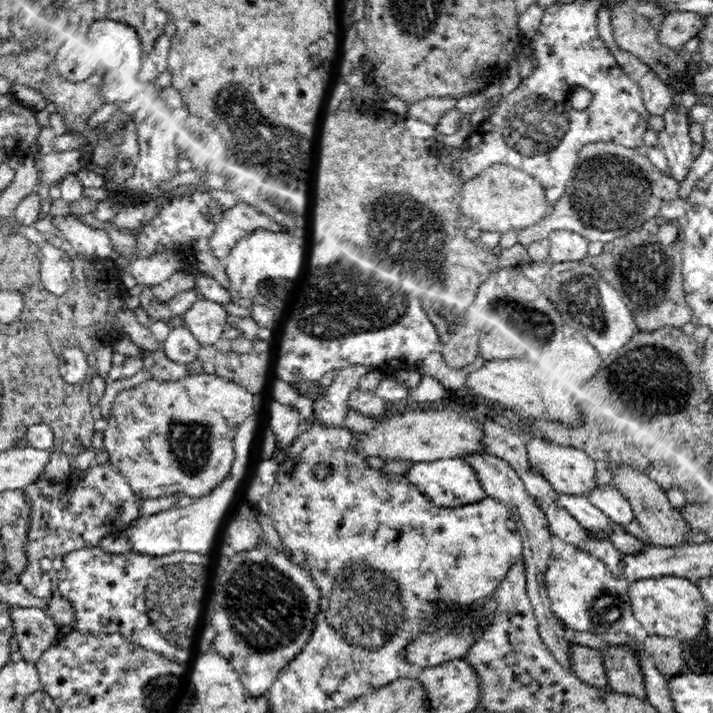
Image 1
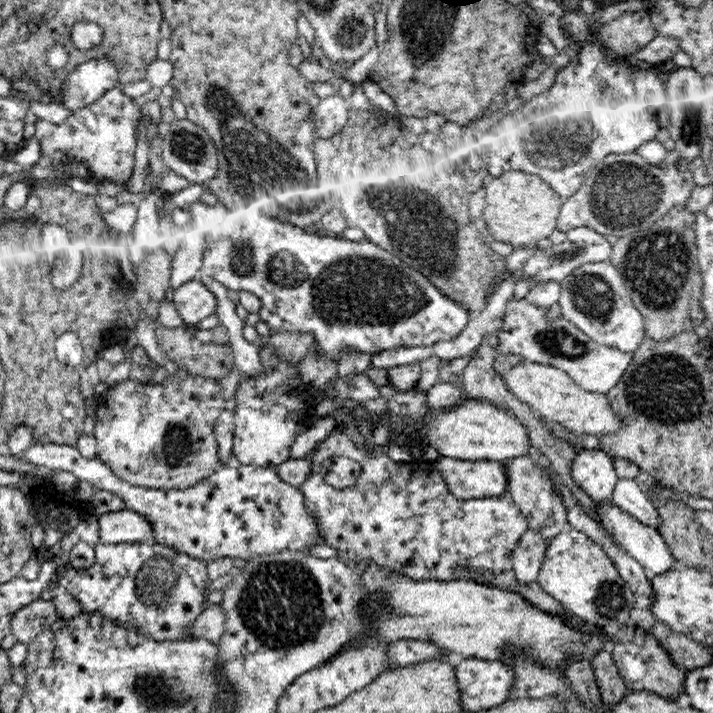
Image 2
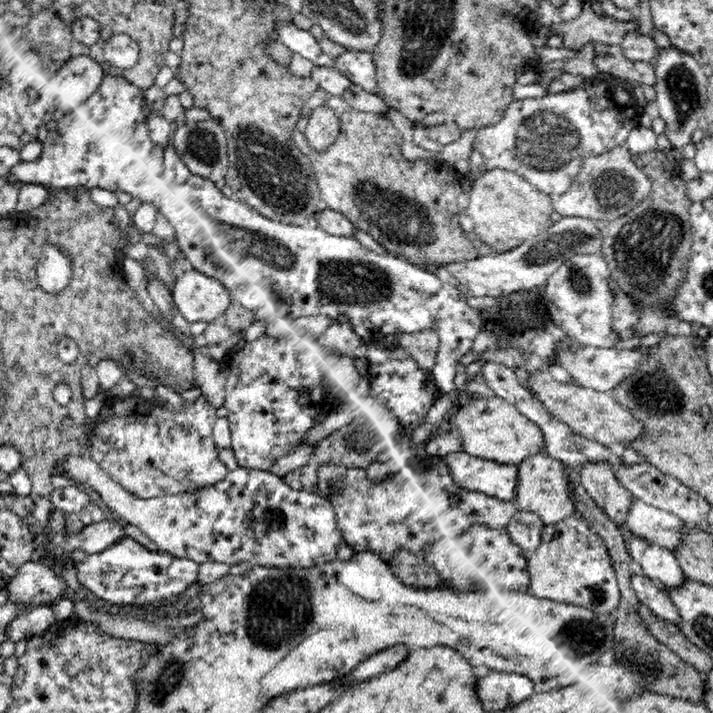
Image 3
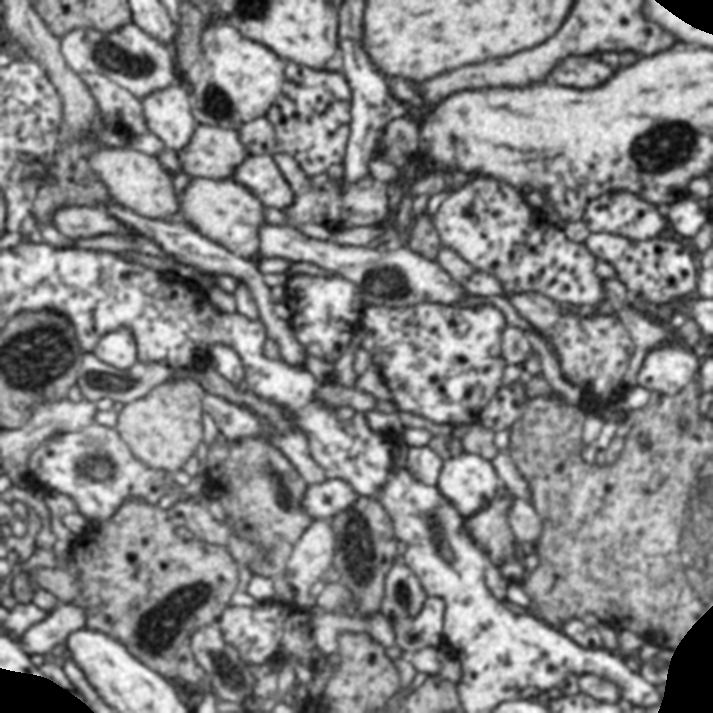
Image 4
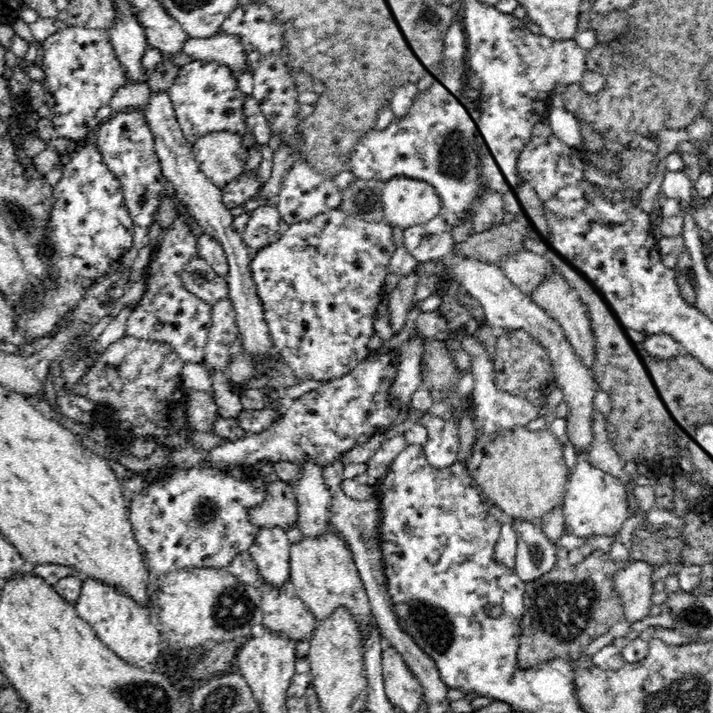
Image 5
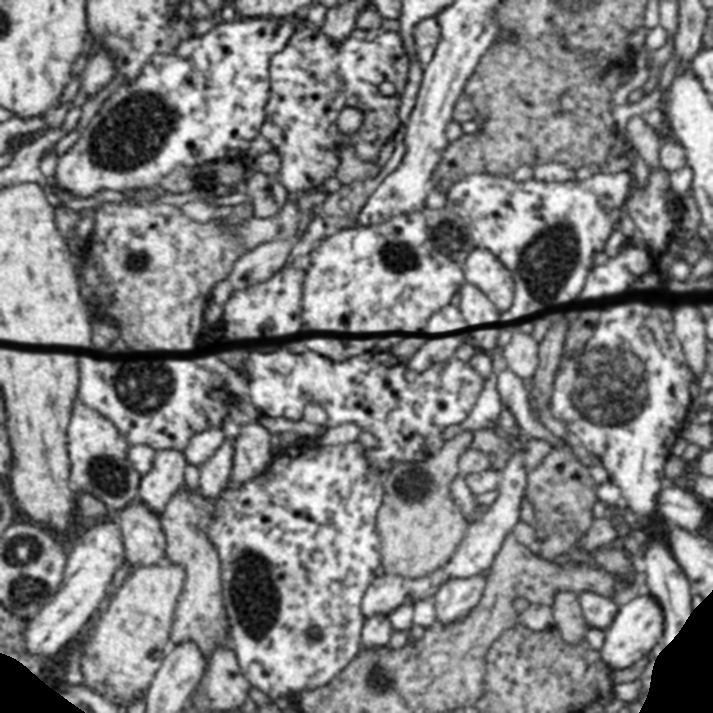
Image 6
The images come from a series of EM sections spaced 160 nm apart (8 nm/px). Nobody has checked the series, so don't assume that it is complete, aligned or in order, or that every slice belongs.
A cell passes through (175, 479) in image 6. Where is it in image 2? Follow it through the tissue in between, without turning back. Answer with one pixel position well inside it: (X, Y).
(465, 479)

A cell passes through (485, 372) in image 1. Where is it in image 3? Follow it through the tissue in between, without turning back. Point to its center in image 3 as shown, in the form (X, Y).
(598, 416)

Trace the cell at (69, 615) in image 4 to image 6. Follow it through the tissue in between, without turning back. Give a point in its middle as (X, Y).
(599, 613)

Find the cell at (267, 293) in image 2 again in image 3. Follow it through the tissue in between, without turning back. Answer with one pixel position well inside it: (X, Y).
(302, 272)

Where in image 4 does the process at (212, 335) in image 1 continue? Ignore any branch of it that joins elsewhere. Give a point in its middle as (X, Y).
(469, 480)

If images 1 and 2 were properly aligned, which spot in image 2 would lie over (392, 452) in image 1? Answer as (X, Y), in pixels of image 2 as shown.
(405, 450)

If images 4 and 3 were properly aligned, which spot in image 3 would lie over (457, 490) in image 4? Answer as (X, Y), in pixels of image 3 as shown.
(215, 278)

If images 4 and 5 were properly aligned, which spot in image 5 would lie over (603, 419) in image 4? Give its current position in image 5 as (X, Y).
(280, 112)

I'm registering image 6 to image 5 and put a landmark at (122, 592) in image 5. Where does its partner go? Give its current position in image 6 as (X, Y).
(24, 395)

